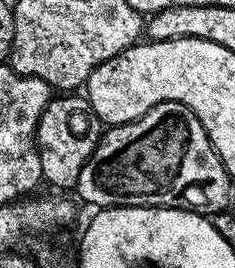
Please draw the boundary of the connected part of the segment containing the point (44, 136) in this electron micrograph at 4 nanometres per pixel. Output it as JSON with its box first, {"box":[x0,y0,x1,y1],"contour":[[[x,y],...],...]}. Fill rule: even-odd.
{"box":[35,95,101,185],"contour":[[[55,95],[45,107],[35,132],[35,143],[39,146],[41,171],[46,175],[46,184],[55,185],[59,177],[55,173],[67,173],[85,167],[93,155],[101,136],[101,122],[93,107],[83,95]],[[75,156],[79,158],[75,161]],[[51,169],[55,173],[51,173]]]}

